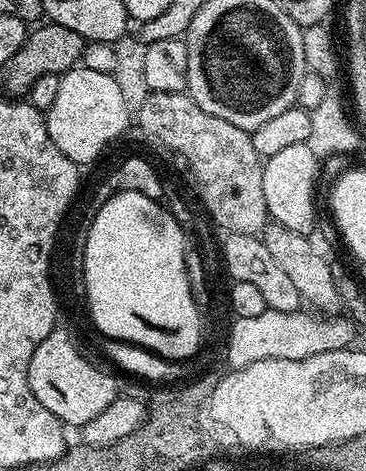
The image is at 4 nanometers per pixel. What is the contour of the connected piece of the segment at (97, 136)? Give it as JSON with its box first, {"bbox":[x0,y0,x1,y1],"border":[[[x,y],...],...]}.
{"bbox":[45,65,132,163],"border":[[[79,65],[62,75],[60,90],[50,110],[45,112],[46,128],[60,153],[64,153],[73,163],[90,163],[113,139],[122,135],[126,122],[132,115],[126,112],[126,95],[117,83],[117,78],[108,73],[96,73]]]}

